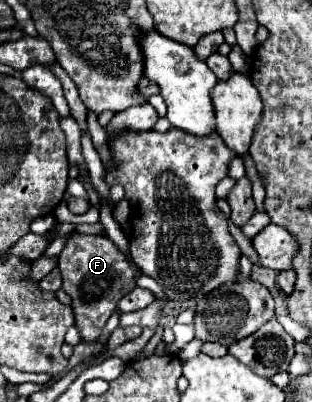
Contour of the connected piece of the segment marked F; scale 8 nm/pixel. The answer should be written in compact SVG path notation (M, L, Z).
M79 232L67 234L65 248L57 256L63 284L61 288L71 296L71 310L75 314L75 328L83 342L97 342L105 322L117 308L117 302L135 288L135 268L129 266L125 254L105 236L87 236Z

